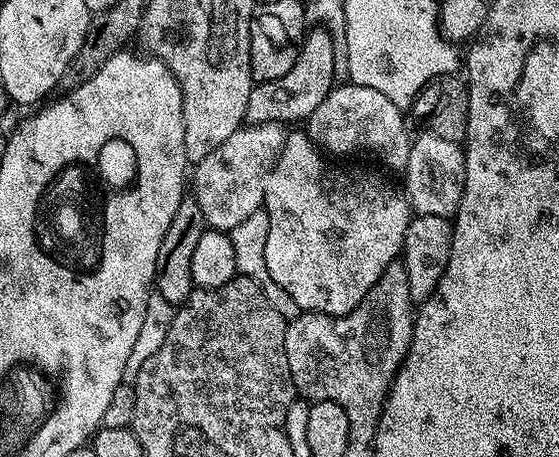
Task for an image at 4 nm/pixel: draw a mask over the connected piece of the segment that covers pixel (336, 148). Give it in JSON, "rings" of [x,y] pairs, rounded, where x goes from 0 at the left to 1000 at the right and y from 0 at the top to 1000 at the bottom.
{"rings":[[[628,179],[614,182],[599,188],[587,214],[580,214],[580,223],[572,223],[572,232],[565,232],[565,241],[555,252],[555,304],[578,335],[592,344],[626,341],[631,333],[664,333],[694,365],[725,370],[737,313],[737,289],[726,282],[730,263],[721,239],[664,190]]]}

